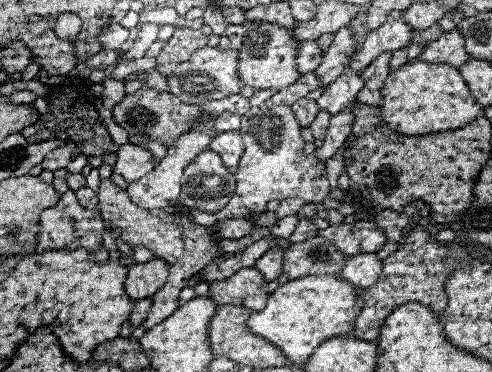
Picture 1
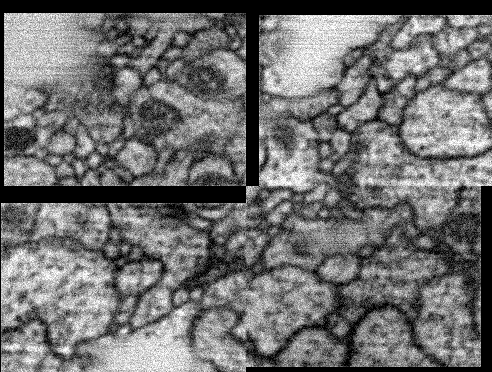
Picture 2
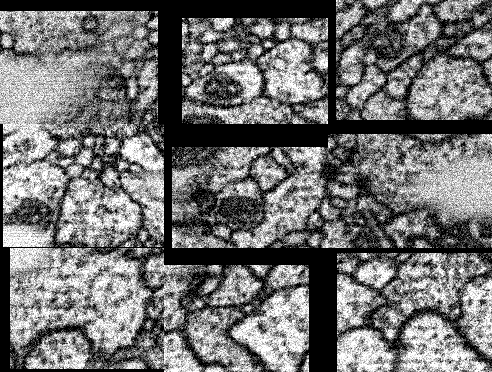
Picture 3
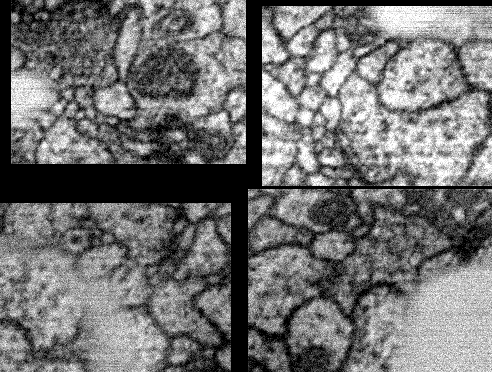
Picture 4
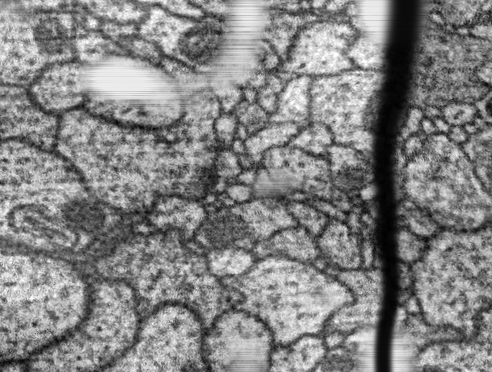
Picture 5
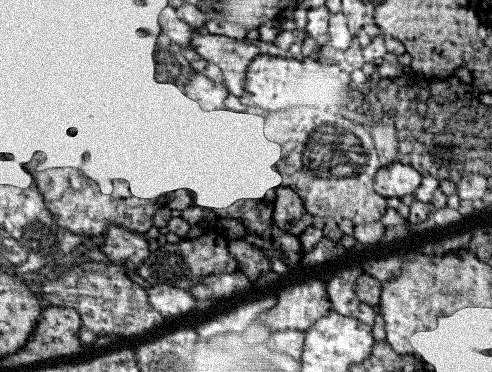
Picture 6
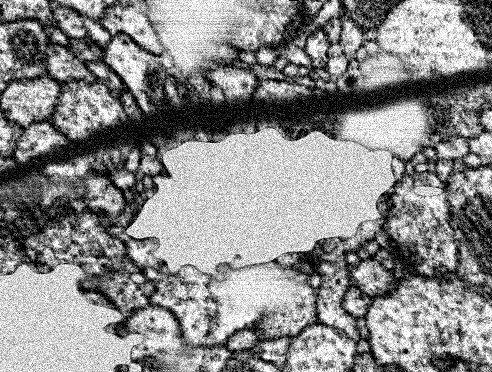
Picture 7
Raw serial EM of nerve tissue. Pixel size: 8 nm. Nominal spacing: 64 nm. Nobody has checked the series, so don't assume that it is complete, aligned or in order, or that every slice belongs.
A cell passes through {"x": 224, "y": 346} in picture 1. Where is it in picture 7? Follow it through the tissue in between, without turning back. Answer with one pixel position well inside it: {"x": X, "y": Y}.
{"x": 288, "y": 307}

